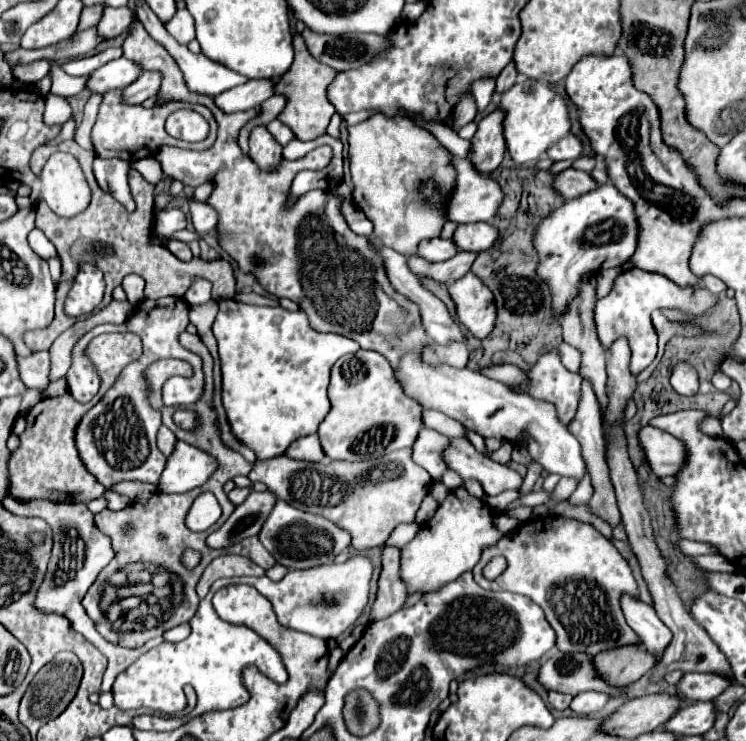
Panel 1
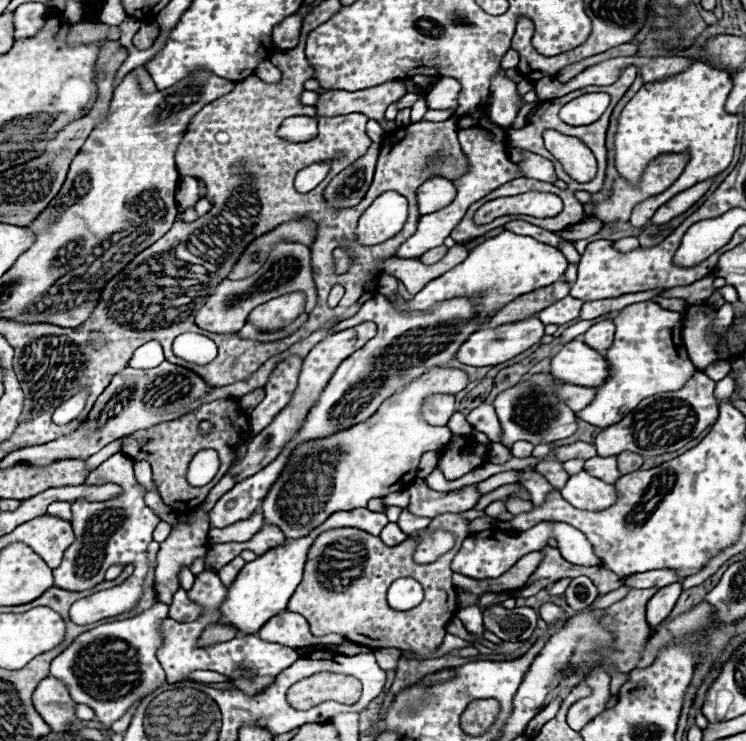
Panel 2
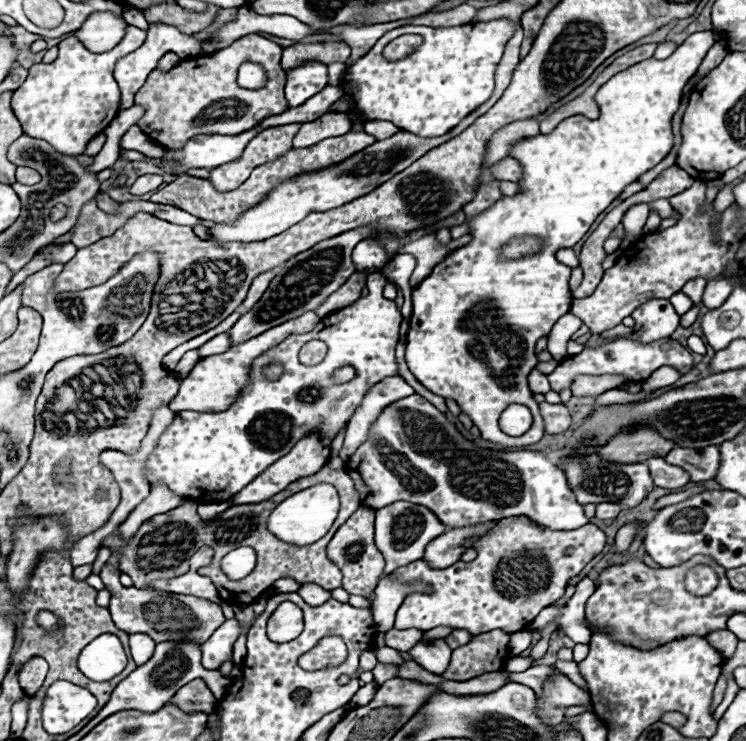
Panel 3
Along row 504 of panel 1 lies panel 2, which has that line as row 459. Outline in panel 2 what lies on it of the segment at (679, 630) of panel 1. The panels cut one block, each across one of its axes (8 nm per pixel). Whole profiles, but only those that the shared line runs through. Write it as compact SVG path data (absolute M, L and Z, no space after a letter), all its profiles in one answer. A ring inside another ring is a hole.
M622 452L618 454L618 470L622 474L628 474L628 472L634 472L642 466L644 458L640 454L634 454L634 452Z

